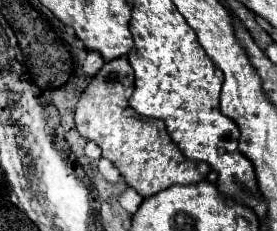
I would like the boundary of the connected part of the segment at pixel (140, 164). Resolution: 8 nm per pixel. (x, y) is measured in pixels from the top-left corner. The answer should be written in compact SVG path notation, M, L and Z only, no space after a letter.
M118 57L118 59L112 59L110 63L104 63L104 67L92 77L92 81L88 83L86 91L80 95L80 101L76 105L76 129L78 129L78 133L88 141L98 143L102 149L102 157L110 159L118 167L118 171L122 173L124 181L130 187L134 187L142 197L152 197L154 193L158 193L174 183L200 183L210 173L210 165L188 161L182 155L182 151L172 143L164 121L140 117L128 105L132 91L134 91L134 71L132 71L128 59Z

